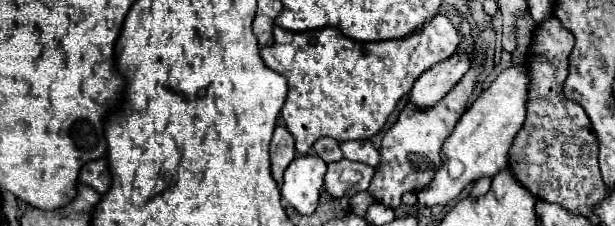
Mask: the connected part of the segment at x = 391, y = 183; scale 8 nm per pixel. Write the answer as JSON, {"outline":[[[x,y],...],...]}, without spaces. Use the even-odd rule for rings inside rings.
{"outline":[[[460,17],[460,45],[456,49],[456,53],[466,53],[470,55],[470,69],[468,73],[456,83],[456,87],[444,97],[440,99],[434,107],[424,109],[424,111],[416,111],[412,107],[404,107],[404,111],[400,113],[398,121],[386,131],[382,139],[382,147],[380,147],[380,165],[376,169],[376,175],[372,177],[372,183],[368,187],[368,193],[382,205],[396,209],[400,207],[400,199],[404,193],[418,193],[422,189],[426,189],[430,185],[430,181],[434,179],[436,171],[442,167],[442,143],[446,141],[446,137],[452,133],[456,121],[462,117],[462,113],[466,111],[466,103],[478,83],[478,75],[484,69],[486,63],[486,55],[476,55],[476,41],[472,35],[472,27],[468,23],[466,17]]]}

